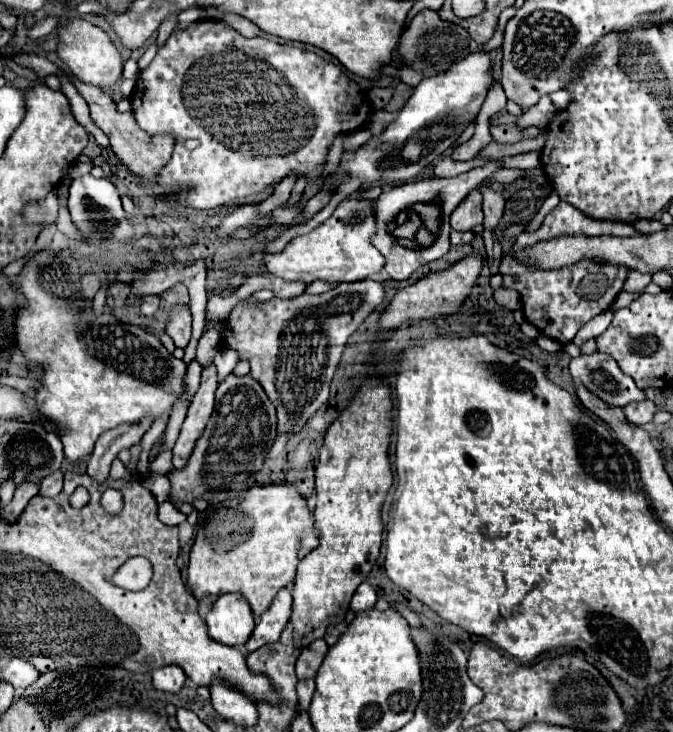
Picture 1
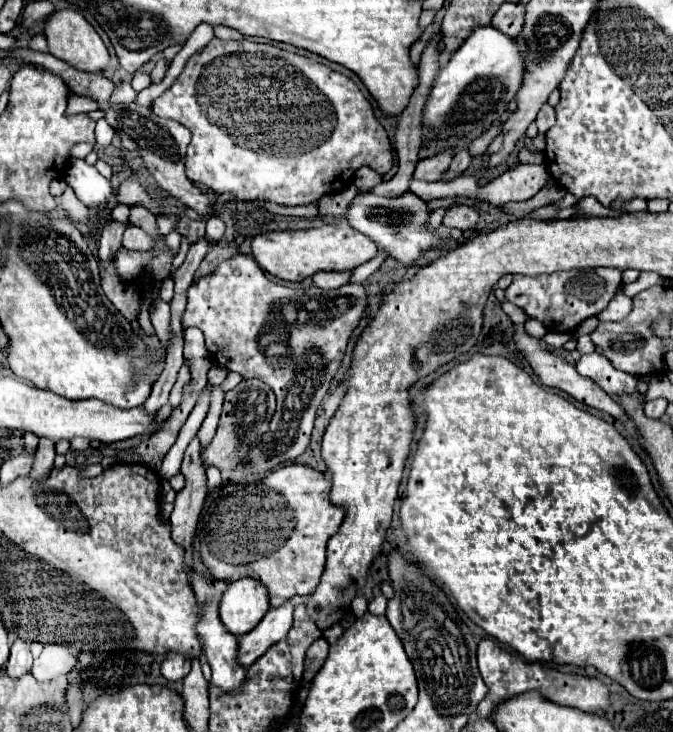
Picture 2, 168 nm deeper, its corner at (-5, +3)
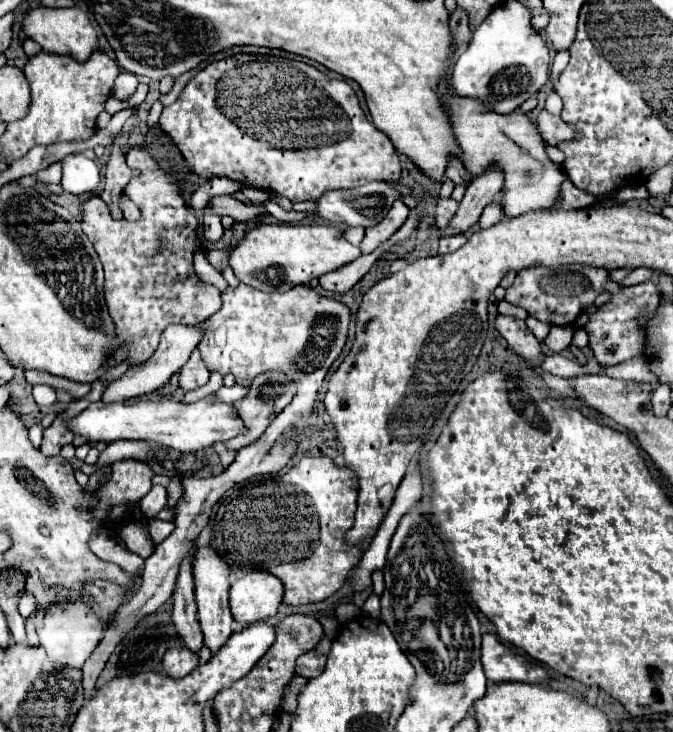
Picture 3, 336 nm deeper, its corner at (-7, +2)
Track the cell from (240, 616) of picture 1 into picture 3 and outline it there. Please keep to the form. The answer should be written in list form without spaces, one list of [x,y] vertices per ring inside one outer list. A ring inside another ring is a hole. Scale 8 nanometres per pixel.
[[[250,571],[230,587],[230,609],[244,627],[276,615],[282,603],[282,581],[268,571]]]

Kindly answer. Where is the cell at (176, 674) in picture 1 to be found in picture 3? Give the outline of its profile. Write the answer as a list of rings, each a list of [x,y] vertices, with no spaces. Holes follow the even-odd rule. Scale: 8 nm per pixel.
[[[172,647],[164,653],[162,667],[174,679],[186,677],[198,667],[198,655],[194,655],[192,651],[186,651],[184,647]]]

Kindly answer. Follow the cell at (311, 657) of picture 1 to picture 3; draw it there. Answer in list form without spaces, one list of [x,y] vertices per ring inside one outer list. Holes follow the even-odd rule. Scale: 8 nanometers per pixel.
[[[322,637],[320,643],[318,643],[318,647],[314,647],[312,651],[308,651],[306,655],[298,657],[296,675],[306,677],[306,679],[312,679],[312,677],[316,677],[318,673],[322,673],[324,667],[326,667],[328,653],[330,653],[330,645],[332,645],[332,641],[330,641],[328,637]]]

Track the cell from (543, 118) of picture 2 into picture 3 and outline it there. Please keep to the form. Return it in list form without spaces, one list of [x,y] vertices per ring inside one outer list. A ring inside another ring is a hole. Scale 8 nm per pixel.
[[[540,111],[538,113],[538,129],[544,137],[544,141],[548,145],[558,145],[562,141],[570,141],[576,135],[576,129],[572,125],[568,125],[566,121],[562,121],[562,117],[550,115],[548,111]]]

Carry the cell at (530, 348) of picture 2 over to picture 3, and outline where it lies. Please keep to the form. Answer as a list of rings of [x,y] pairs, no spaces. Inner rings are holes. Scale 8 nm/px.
[[[498,315],[496,317],[496,329],[524,361],[538,365],[544,359],[544,353],[540,349],[538,339],[530,333],[530,329],[526,327],[524,321],[520,321],[516,317]]]

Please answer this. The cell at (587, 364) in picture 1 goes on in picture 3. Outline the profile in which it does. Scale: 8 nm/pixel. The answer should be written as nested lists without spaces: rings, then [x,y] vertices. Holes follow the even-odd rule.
[[[550,355],[546,357],[538,367],[532,367],[536,373],[550,373],[550,375],[558,375],[564,379],[570,377],[578,377],[578,375],[594,375],[594,373],[604,373],[598,365],[596,359],[590,359],[588,365],[580,365],[578,361],[570,361],[562,355]]]

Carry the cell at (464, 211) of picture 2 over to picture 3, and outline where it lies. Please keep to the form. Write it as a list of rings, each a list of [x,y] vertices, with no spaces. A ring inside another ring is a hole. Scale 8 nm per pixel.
[[[438,199],[438,205],[436,205],[436,225],[438,229],[446,229],[450,219],[454,217],[458,209],[458,201],[454,199]]]

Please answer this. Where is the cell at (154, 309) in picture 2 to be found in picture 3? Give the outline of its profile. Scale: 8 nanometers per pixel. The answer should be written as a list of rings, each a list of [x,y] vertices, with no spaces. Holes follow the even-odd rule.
[[[168,325],[160,337],[160,345],[154,351],[154,355],[138,365],[132,365],[122,377],[114,379],[102,399],[106,399],[106,403],[122,403],[126,399],[132,397],[140,397],[144,393],[152,393],[158,387],[162,387],[174,373],[178,373],[182,369],[182,365],[188,361],[188,357],[192,355],[192,351],[198,347],[198,339],[202,339],[202,331],[198,331],[198,325]]]

